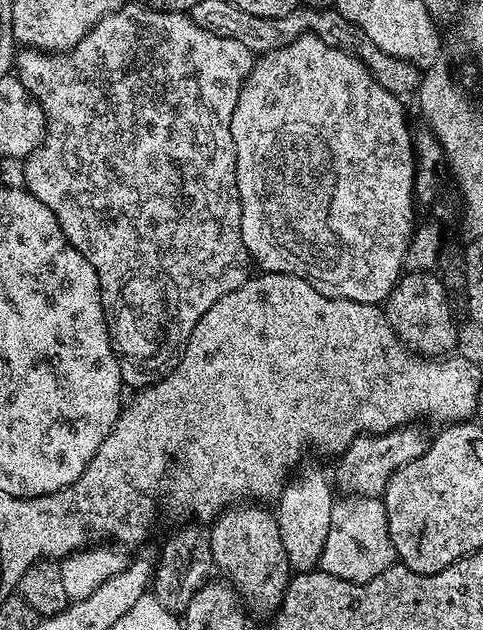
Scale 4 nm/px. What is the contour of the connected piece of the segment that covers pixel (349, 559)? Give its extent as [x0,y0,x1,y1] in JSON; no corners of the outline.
[318,494,397,584]

